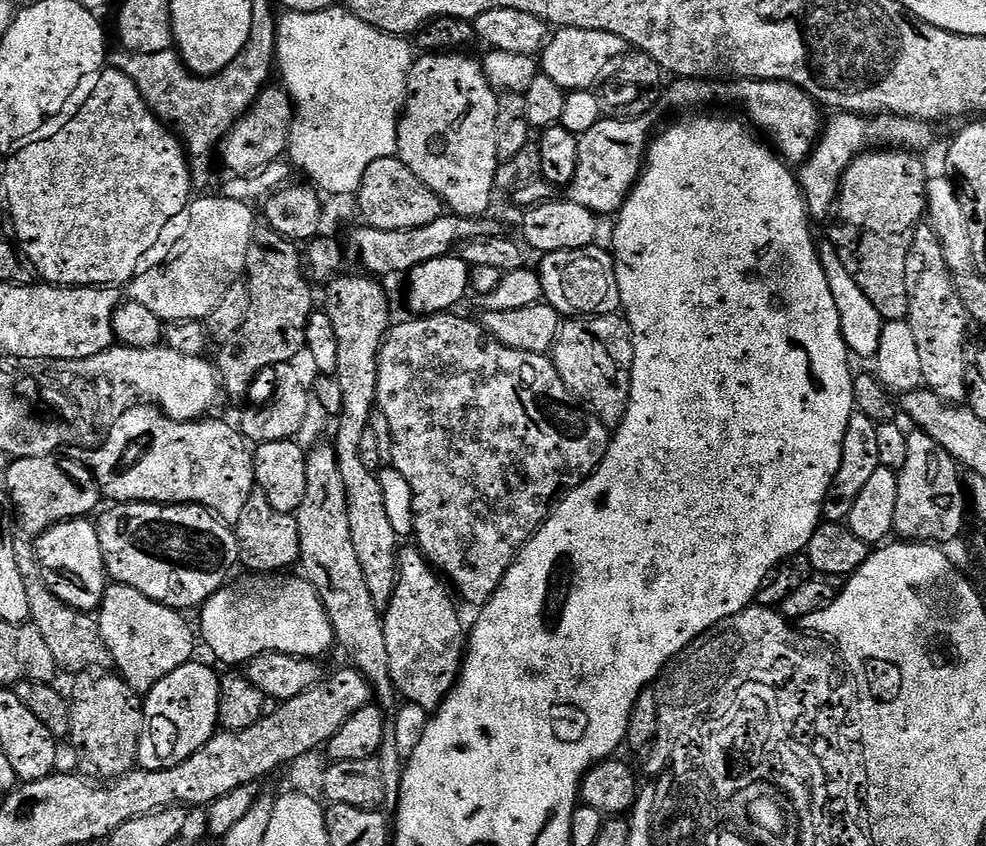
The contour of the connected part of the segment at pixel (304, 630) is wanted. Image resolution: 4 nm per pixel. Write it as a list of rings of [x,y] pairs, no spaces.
[[[249,575],[240,588],[219,588],[199,609],[199,635],[222,663],[244,666],[264,652],[321,658],[334,648],[331,620],[314,586],[299,575],[290,575]]]

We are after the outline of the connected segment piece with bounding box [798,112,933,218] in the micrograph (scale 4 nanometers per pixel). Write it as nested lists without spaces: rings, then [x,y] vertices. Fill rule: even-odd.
[[[836,112],[833,117],[829,124],[827,121],[823,125],[822,135],[813,148],[812,155],[798,172],[800,190],[804,194],[804,205],[808,207],[809,217],[812,218],[833,215],[844,173],[869,150],[907,150],[912,154],[920,154],[923,153],[923,148],[928,148],[932,144],[933,125],[927,120],[891,114],[880,114],[875,118],[869,118],[867,115],[855,112]]]

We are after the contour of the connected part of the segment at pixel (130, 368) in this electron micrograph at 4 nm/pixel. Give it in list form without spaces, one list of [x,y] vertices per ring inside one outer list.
[[[113,346],[98,357],[100,360],[96,360],[96,364],[100,364],[104,372],[116,372],[116,376],[124,376],[124,380],[132,380],[140,392],[148,392],[148,396],[152,396],[148,404],[160,407],[164,411],[161,413],[169,420],[203,420],[208,416],[204,408],[212,412],[222,397],[220,369],[204,356],[187,357],[167,346],[148,349]]]

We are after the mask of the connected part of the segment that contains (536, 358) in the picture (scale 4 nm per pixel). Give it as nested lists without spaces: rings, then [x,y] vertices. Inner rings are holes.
[[[432,314],[427,318],[412,318],[416,320],[408,320],[405,324],[396,322],[389,327],[387,339],[380,347],[376,408],[386,414],[386,419],[390,422],[390,434],[393,438],[391,467],[396,467],[397,474],[408,483],[408,488],[412,491],[412,512],[416,515],[419,551],[423,552],[429,565],[435,566],[447,577],[455,591],[456,588],[460,591],[461,601],[464,599],[468,604],[483,606],[492,600],[504,573],[516,560],[520,550],[532,541],[537,530],[551,518],[560,503],[596,473],[608,452],[610,429],[574,403],[574,397],[568,391],[566,382],[562,382],[556,365],[545,353],[523,352],[497,344],[495,340],[482,334],[477,325],[476,329],[472,324],[464,324],[462,317],[452,315],[456,314]]]

